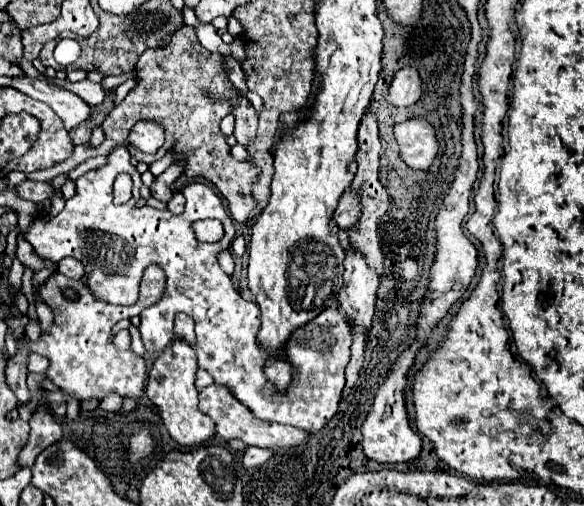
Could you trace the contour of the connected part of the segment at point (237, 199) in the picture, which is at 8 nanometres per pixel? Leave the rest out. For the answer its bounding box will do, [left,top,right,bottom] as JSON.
[26,29,260,223]

